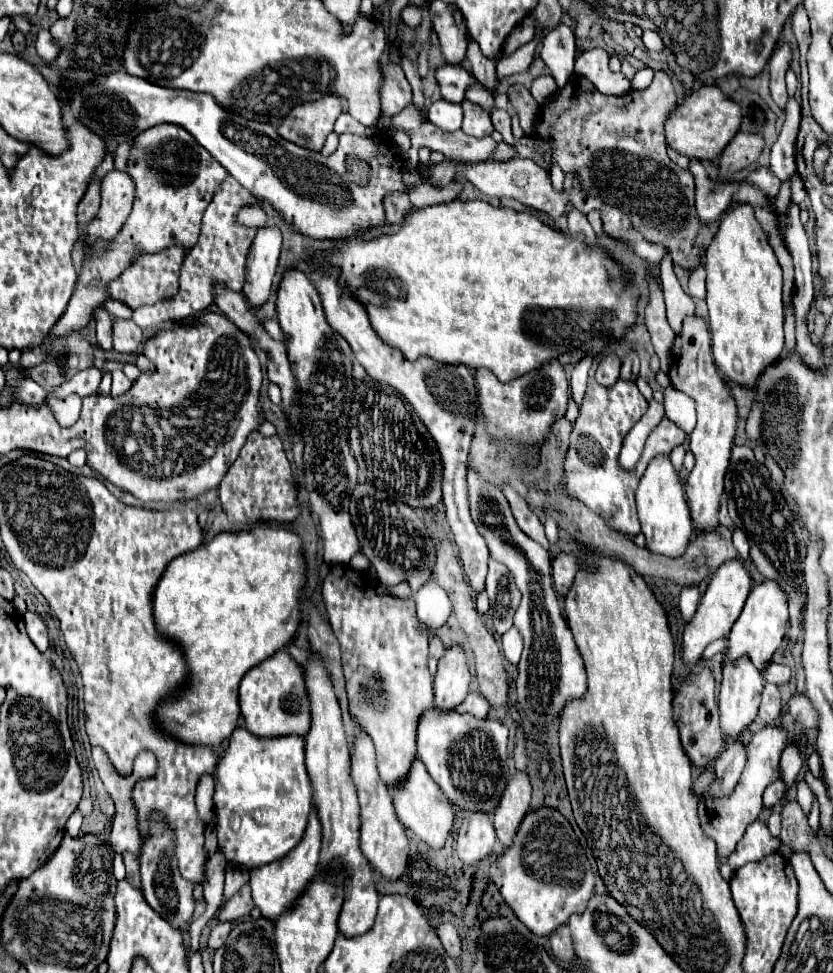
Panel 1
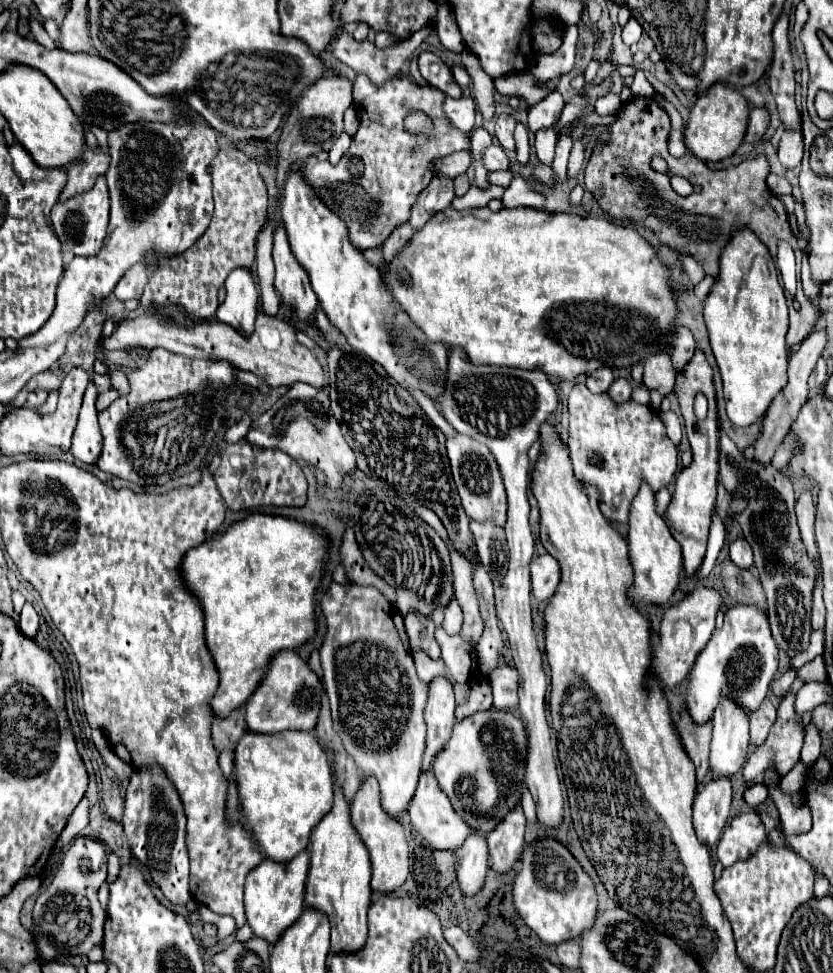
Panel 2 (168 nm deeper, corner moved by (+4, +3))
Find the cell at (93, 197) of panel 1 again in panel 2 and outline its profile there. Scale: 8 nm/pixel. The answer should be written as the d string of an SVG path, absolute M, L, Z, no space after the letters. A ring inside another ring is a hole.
M100 147L86 149L84 159L80 163L72 163L66 167L66 187L60 193L60 199L68 199L80 191L88 191L94 187L96 179L108 171L110 155Z

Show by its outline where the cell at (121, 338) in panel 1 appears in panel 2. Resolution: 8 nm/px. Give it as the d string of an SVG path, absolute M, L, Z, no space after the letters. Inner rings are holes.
M150 313L130 321L122 321L110 337L103 338L103 343L106 349L164 347L172 353L180 353L190 359L228 359L228 363L232 363L236 369L260 375L260 379L264 379L268 387L290 387L298 381L316 389L328 385L328 377L324 373L322 363L310 349L298 343L296 329L290 327L290 323L286 323L284 319L268 317L264 313L257 315L256 331L252 333L252 337L246 339L238 335L238 331L220 321L202 321L192 323L190 327L182 327L172 323L160 313Z

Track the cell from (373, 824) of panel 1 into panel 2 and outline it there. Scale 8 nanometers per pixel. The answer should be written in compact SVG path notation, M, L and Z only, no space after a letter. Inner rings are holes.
M368 777L362 781L362 785L352 801L350 815L352 815L352 825L354 825L356 833L360 835L362 843L366 845L366 849L370 853L370 861L372 861L370 887L372 887L372 891L380 891L380 893L396 891L410 873L410 851L408 851L408 841L406 841L402 825L396 819L392 819L388 813L382 811L380 791L378 791L378 783L374 777Z

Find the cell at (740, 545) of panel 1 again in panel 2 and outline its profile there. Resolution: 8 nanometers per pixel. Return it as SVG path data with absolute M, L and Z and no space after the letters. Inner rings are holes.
M736 539L730 543L730 559L738 567L744 567L744 569L752 567L752 549L746 539Z

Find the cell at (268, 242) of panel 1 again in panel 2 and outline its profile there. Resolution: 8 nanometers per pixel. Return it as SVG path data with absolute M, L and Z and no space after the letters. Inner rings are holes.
M234 269L226 279L226 299L218 305L216 319L248 337L254 329L258 303L260 291L256 275L250 269Z

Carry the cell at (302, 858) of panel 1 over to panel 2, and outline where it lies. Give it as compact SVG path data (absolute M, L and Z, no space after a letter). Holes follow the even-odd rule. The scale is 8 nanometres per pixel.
M308 851L298 853L288 863L276 863L265 858L260 867L256 867L248 875L244 903L246 903L246 923L250 925L254 937L260 937L274 945L276 939L280 939L280 935L302 915L308 863L310 863Z

